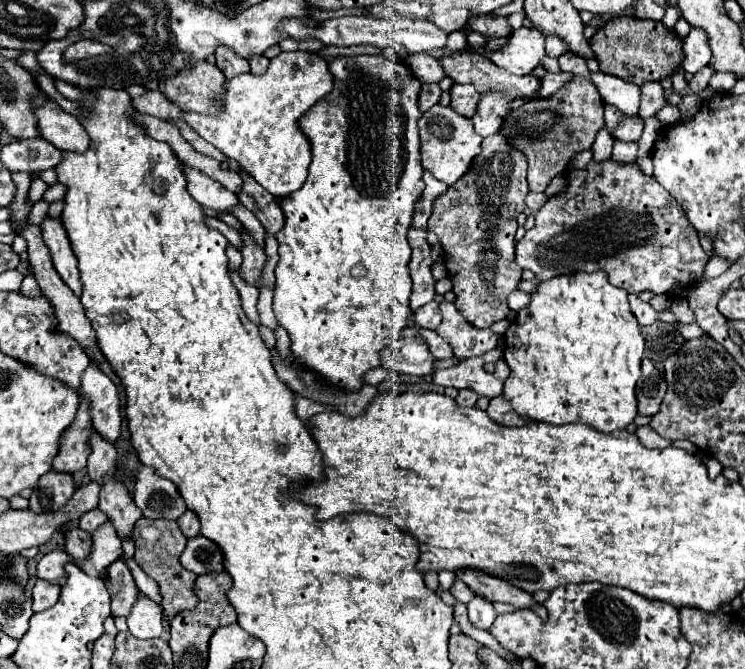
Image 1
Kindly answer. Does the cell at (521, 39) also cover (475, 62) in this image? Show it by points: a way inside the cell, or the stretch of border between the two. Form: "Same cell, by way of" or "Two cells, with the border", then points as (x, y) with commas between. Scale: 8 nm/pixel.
Two cells, with the border (488, 53), (489, 59), (496, 66), (503, 68), (510, 74), (519, 76), (532, 73)

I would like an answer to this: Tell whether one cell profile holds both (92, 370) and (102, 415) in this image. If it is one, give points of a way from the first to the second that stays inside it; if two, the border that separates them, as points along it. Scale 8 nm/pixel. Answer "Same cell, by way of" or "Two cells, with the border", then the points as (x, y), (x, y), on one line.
Same cell, by way of (96, 414)

